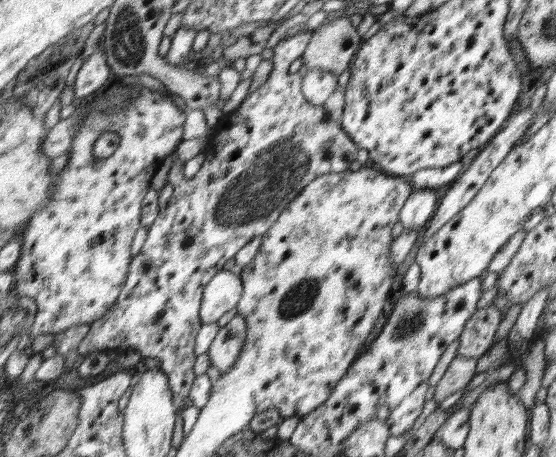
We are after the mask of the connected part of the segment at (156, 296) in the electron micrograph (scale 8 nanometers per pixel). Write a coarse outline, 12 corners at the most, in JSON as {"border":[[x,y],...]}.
{"border":[[311,31],[174,159],[82,356],[159,359],[178,414],[205,286],[359,148],[289,74]]}

